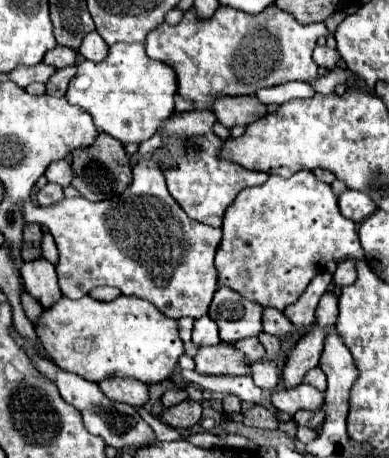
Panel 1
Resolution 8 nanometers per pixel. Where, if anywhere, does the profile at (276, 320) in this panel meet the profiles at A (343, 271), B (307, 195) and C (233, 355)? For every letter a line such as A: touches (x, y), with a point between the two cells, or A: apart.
A: apart
B: touches (273, 307)
C: apart

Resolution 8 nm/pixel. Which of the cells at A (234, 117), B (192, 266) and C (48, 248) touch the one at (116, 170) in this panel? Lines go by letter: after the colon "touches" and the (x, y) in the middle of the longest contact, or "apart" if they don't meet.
A: apart
B: touches (115, 196)
C: apart

